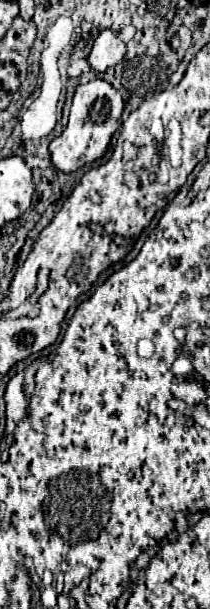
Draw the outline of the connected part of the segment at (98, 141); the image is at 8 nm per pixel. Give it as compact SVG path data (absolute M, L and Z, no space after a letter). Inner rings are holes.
M95 79L95 81L89 81L85 85L79 85L75 89L75 97L73 97L67 127L63 129L63 133L59 137L55 137L49 143L51 165L57 171L71 173L71 171L81 169L87 163L93 163L93 161L101 159L107 151L111 135L119 129L121 111L123 111L123 97L107 81Z

